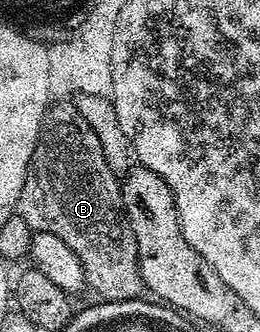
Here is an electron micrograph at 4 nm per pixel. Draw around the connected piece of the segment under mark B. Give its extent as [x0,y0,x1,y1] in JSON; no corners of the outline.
[16,109,143,302]

